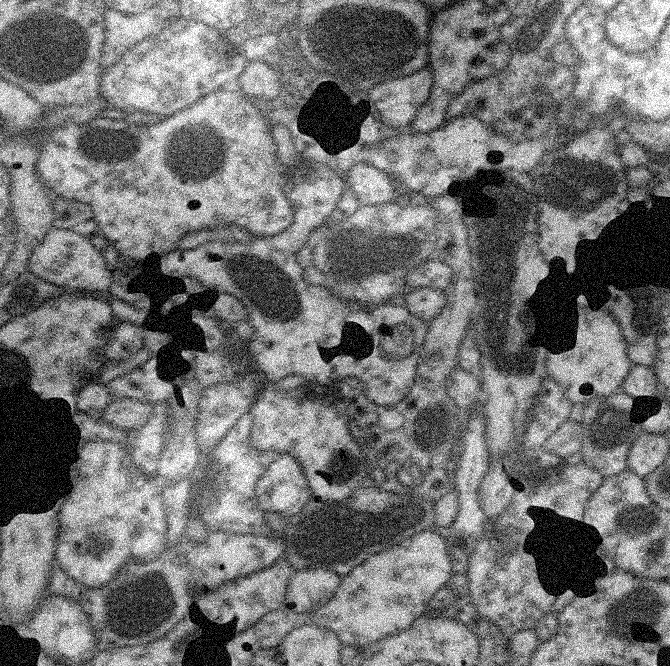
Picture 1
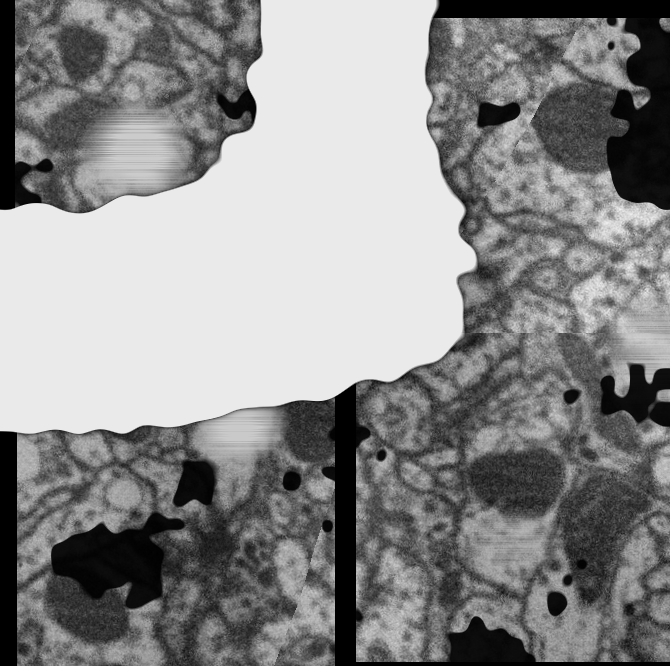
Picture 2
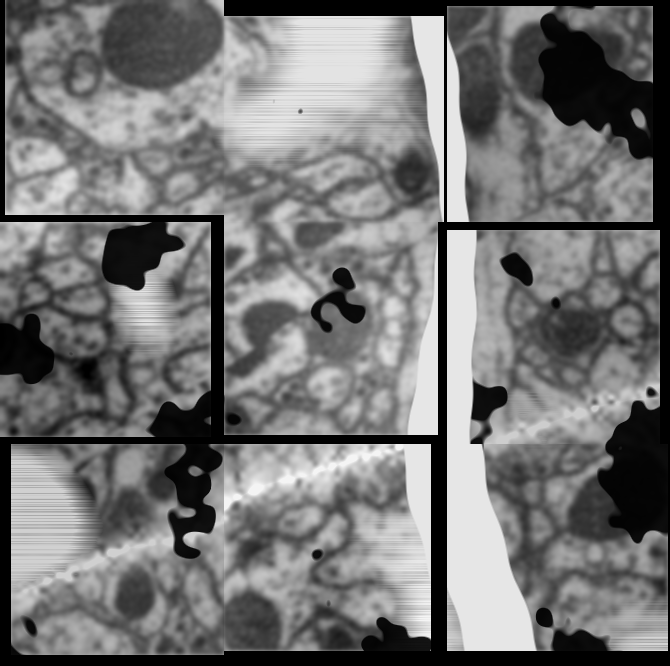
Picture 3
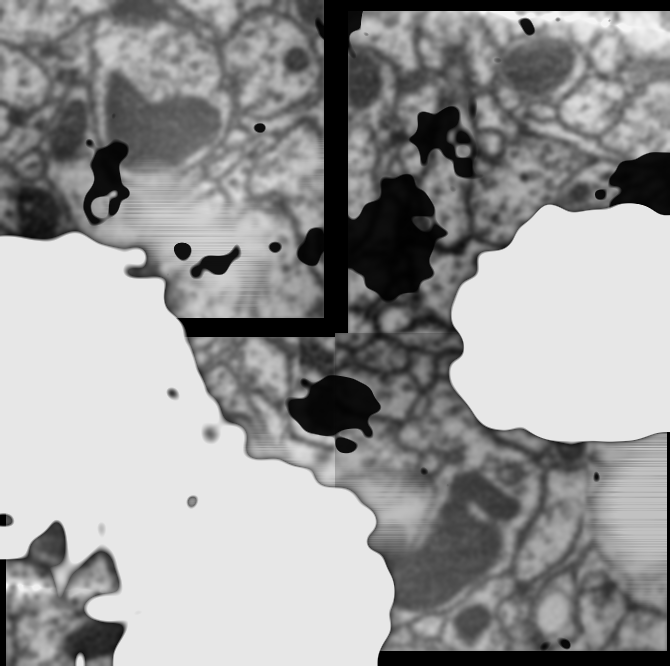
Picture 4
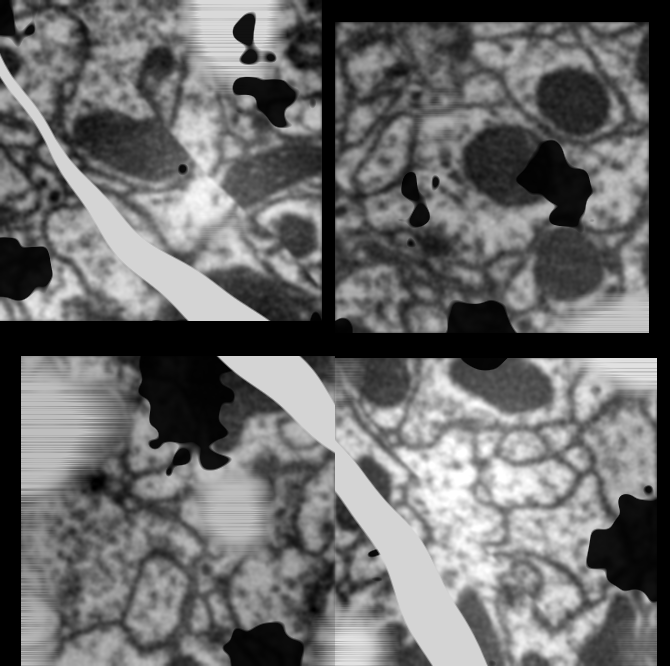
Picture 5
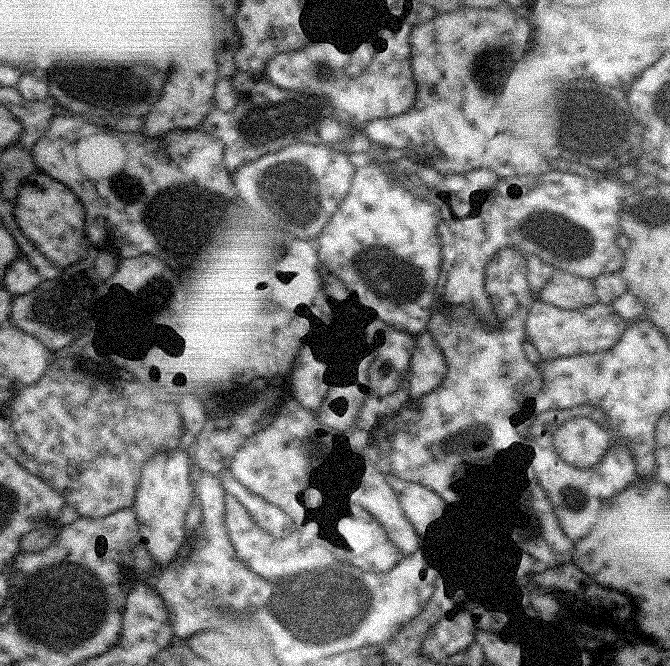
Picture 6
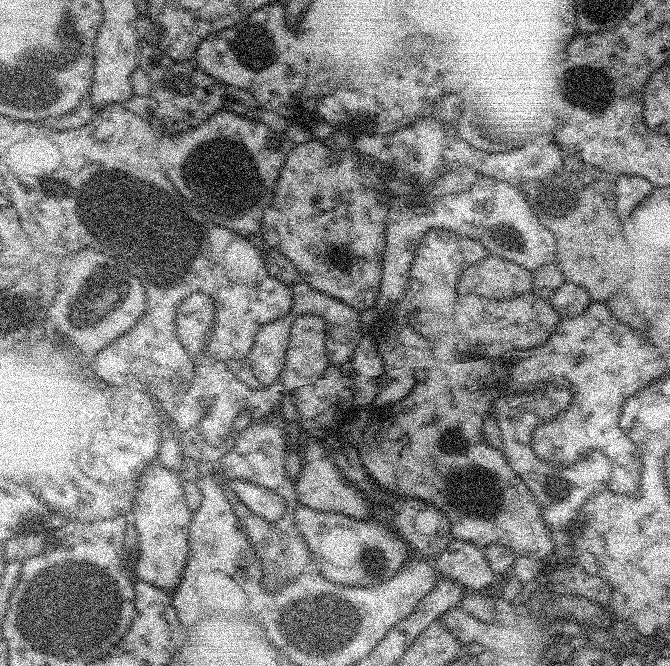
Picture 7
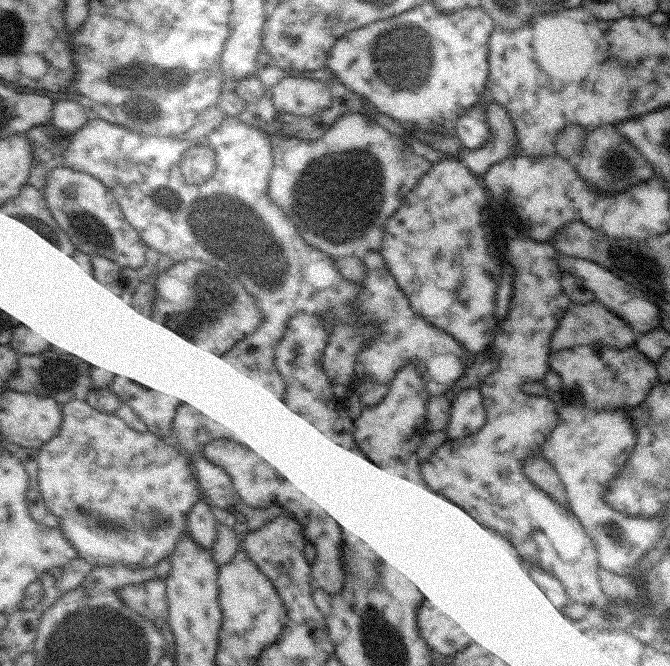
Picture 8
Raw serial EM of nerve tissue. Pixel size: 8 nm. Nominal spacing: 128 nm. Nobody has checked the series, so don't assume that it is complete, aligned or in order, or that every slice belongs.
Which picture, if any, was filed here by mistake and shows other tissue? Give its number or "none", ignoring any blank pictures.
none

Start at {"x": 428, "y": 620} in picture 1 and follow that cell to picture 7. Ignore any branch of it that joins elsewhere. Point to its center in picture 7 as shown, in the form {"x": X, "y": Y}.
{"x": 326, "y": 627}

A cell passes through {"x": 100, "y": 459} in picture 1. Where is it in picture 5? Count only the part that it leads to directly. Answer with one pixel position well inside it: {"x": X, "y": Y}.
{"x": 581, "y": 536}

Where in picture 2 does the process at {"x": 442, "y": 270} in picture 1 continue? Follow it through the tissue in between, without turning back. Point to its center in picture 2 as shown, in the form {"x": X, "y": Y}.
{"x": 668, "y": 577}

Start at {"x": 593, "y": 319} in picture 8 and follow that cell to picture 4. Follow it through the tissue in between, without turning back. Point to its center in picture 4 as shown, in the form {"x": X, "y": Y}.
{"x": 384, "y": 356}

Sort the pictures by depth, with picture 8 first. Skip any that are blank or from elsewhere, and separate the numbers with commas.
8, 7, 6, 5, 4, 3, 2, 1

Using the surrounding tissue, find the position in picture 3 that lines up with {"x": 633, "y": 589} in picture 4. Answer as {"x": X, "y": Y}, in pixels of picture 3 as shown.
{"x": 250, "y": 526}

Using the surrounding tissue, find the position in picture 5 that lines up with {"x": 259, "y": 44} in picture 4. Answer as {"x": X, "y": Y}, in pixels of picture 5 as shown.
{"x": 47, "y": 48}

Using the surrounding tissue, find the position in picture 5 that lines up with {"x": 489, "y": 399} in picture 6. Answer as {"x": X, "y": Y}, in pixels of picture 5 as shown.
{"x": 468, "y": 565}

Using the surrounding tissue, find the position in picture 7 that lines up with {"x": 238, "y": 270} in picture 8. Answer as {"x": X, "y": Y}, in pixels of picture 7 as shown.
{"x": 132, "y": 250}

